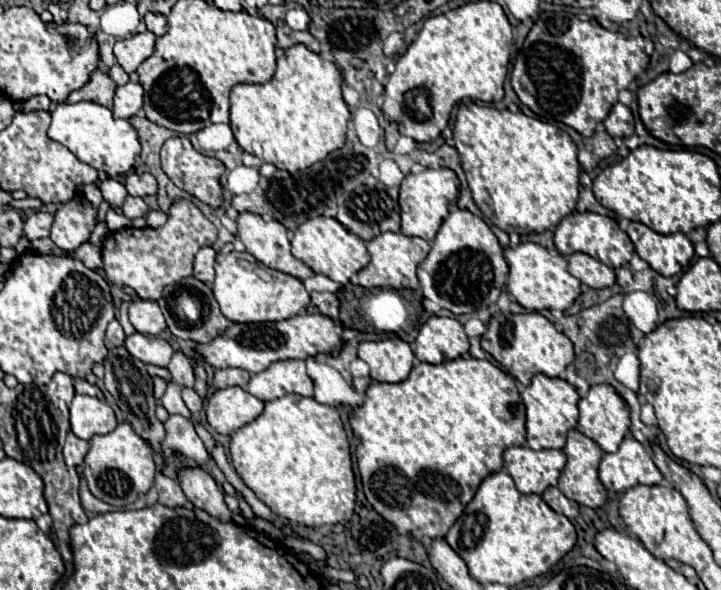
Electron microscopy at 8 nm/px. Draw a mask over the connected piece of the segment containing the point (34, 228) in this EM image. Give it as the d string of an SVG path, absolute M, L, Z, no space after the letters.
M34 212L28 216L26 224L24 224L24 232L30 240L36 240L36 238L46 238L50 236L50 228L52 228L52 214L48 212Z

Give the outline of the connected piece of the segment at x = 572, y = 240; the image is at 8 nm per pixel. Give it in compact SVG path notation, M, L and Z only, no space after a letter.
M572 212L554 230L554 246L562 256L570 256L574 252L584 252L610 268L626 266L634 254L634 246L628 234L618 226L616 220L608 216L600 216L594 212Z

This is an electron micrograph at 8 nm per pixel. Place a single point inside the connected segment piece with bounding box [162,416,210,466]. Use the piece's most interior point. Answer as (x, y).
(181, 437)

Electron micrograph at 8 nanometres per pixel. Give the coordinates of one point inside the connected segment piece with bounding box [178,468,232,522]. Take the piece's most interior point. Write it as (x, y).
(199, 487)

